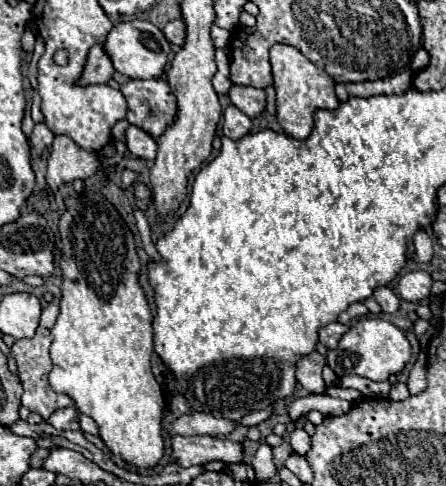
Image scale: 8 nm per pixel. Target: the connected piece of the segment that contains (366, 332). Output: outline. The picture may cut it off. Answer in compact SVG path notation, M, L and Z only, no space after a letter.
M367 318L353 324L349 332L345 332L343 338L339 340L339 346L327 352L327 366L339 378L345 374L351 374L351 376L363 376L369 380L387 380L391 374L399 374L405 368L409 358L411 358L411 346L405 334L397 326L381 318L375 318L375 320Z

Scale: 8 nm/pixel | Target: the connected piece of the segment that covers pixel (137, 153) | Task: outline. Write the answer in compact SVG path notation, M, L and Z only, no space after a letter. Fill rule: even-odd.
M129 126L125 130L125 144L129 148L129 152L135 156L135 158L143 158L143 160L155 160L155 154L157 154L157 142L145 134L143 130L135 128L135 126Z

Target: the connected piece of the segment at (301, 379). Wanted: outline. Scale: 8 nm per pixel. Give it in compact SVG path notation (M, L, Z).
M315 350L307 356L301 356L297 362L297 382L311 394L323 394L325 384L321 378L321 370L325 366L325 358Z

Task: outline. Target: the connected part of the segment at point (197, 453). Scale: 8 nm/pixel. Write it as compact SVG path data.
M173 436L171 458L179 466L205 464L209 460L221 460L233 464L241 460L241 444L231 440L219 440L213 436Z

